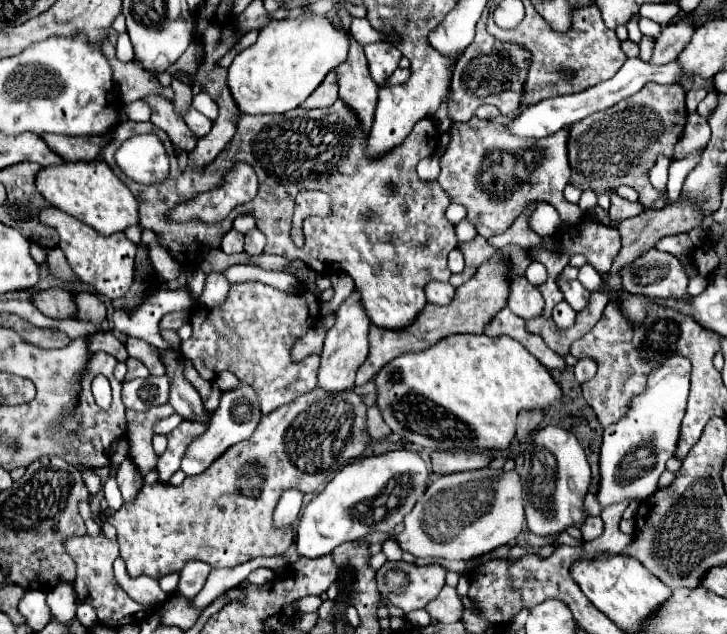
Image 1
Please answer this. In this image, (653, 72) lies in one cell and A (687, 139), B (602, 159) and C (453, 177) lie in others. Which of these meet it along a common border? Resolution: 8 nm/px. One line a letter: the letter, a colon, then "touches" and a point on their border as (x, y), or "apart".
A: apart
B: touches (615, 103)
C: touches (533, 137)

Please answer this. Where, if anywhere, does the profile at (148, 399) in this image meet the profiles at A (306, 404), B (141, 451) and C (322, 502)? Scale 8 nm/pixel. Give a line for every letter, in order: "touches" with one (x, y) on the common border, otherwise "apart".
A: apart
B: touches (146, 409)
C: apart

